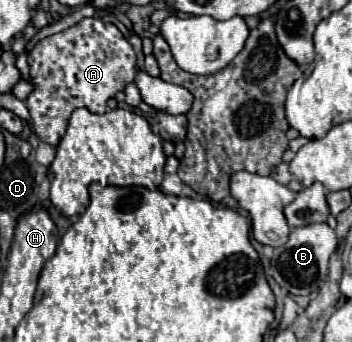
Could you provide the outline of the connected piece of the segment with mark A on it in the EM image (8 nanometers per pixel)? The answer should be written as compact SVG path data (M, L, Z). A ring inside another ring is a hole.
M97 17L81 19L67 31L41 39L27 59L31 71L29 81L35 89L25 103L33 117L37 137L51 147L57 147L59 139L65 135L73 109L87 107L91 113L105 113L107 99L123 91L137 73L137 59L129 41L113 23L103 23Z

